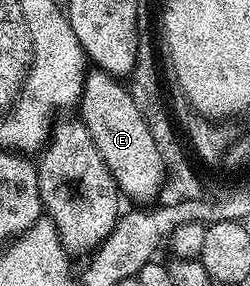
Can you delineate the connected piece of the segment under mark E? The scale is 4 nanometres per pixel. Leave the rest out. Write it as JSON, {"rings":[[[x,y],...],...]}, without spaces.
{"rings":[[[87,70],[86,80],[82,83],[81,107],[82,124],[88,129],[92,141],[96,141],[96,149],[100,149],[100,157],[104,157],[119,192],[125,198],[127,195],[130,199],[157,200],[165,177],[164,161],[144,117],[132,101],[129,86],[107,71]]]}

